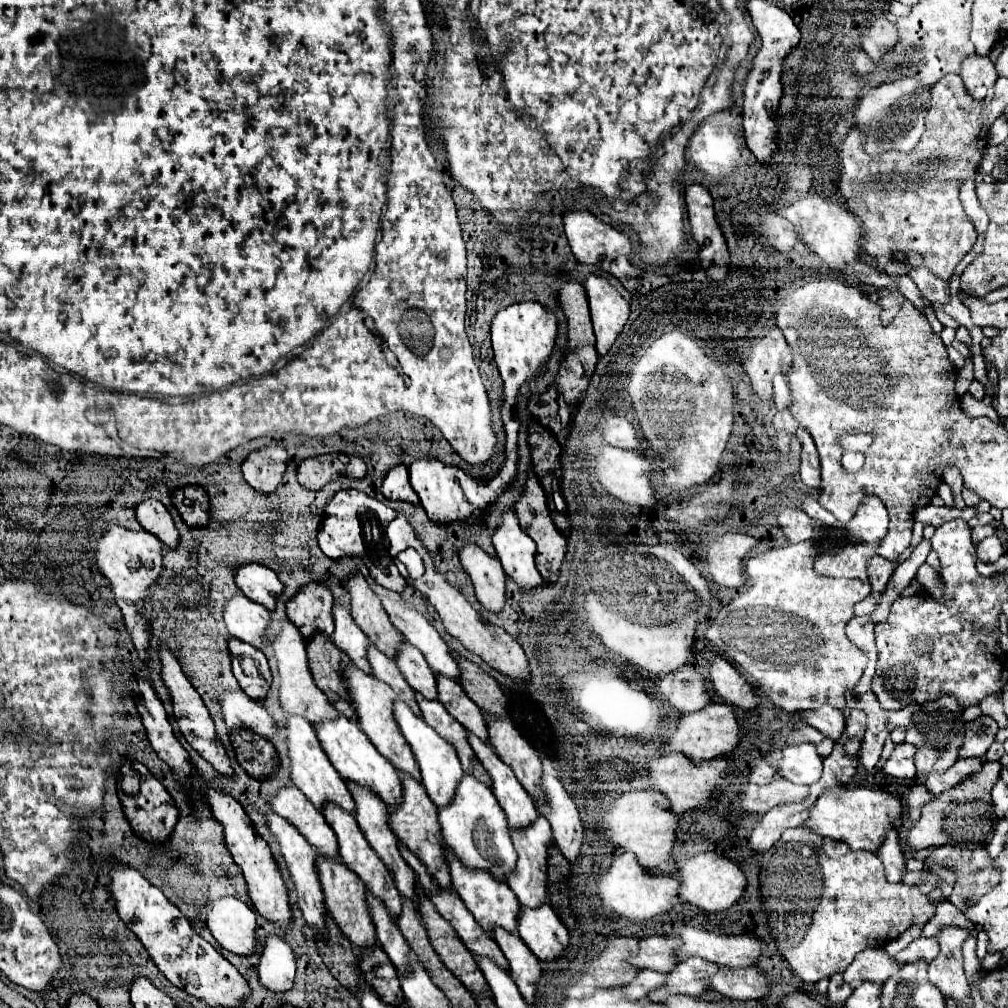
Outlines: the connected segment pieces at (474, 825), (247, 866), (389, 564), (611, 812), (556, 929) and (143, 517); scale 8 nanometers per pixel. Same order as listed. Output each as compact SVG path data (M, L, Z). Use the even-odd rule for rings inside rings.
M464 775L462 783L458 785L456 797L450 805L442 807L438 811L440 825L442 825L442 835L446 841L446 847L454 851L454 855L466 863L468 869L482 869L494 879L506 883L508 875L516 867L516 849L512 845L510 833L508 833L508 823L506 823L506 813L498 805L494 793L480 781L476 781L470 775Z
M204 785L204 789L206 789L206 799L208 799L210 807L212 807L214 817L224 827L228 849L230 849L236 865L242 869L242 873L246 877L248 895L252 899L254 909L266 921L270 921L272 925L276 925L278 929L290 927L290 923L292 923L292 909L290 909L290 903L288 903L288 887L282 881L280 869L278 869L278 865L276 865L276 861L272 857L272 851L270 851L268 843L256 833L250 817L242 811L242 805L240 803L236 803L230 795L224 795L220 791L214 791L214 789L210 789L206 785Z
M346 489L346 491L338 491L328 507L326 507L326 519L324 525L320 527L318 533L318 543L320 549L324 551L326 557L340 561L344 557L360 557L372 579L382 585L384 589L402 593L406 589L406 579L400 575L400 571L394 565L394 559L390 555L390 541L386 535L386 527L398 517L398 513L390 507L386 507L384 503L380 503L374 497L368 497L356 489Z
M646 789L646 791L630 791L616 795L614 803L606 809L604 829L606 837L612 841L614 847L632 851L642 863L642 867L652 869L664 865L670 859L672 845L676 841L678 821L670 811L670 801L666 799L666 795L662 795L656 789Z
M548 903L538 909L524 909L520 913L518 935L526 947L542 961L560 959L570 945L568 929Z
M148 499L148 501L140 503L136 507L136 517L148 533L162 539L170 549L176 549L180 545L180 535L174 527L174 521L172 521L168 509L160 501Z

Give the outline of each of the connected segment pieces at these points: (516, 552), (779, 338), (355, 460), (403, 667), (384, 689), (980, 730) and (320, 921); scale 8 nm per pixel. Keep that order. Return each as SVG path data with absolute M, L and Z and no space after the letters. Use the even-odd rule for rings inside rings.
M508 511L502 517L502 525L496 529L492 543L496 547L498 559L506 575L514 583L518 583L522 591L530 591L534 587L544 585L544 579L540 577L534 565L534 555L536 555L534 541L520 529L514 511Z
M772 327L767 336L750 341L750 353L743 362L743 368L754 393L760 399L770 401L774 397L774 375L784 375L792 369L792 353L778 327Z
M352 457L352 467L348 465L346 473L352 479L364 479L364 475L366 475L366 463L360 457Z
M404 641L396 655L396 665L416 693L424 695L430 701L438 701L436 675L416 647L410 647L410 643Z
M354 665L344 667L344 679L348 683L350 695L352 695L352 705L358 713L358 723L360 729L368 735L368 739L372 741L372 745L398 769L404 771L408 775L412 775L418 783L420 783L420 775L418 775L418 763L414 763L414 755L410 751L410 745L406 743L406 739L402 739L402 733L398 731L398 723L394 719L394 699L396 693L382 681L378 681L376 677L366 675L364 671L360 671Z
M978 717L966 725L964 743L960 747L960 757L984 757L988 747L994 743L998 725L992 717Z
M268 815L268 827L270 831L276 835L282 855L286 859L288 871L292 875L292 881L296 885L296 893L298 893L298 907L304 913L306 923L324 933L326 935L326 905L324 905L324 893L320 887L320 879L318 879L318 871L316 871L316 861L318 861L318 853L314 851L314 847L310 847L310 843L306 843L306 839L296 831L296 827L292 827L292 823L288 823L286 819L282 819L280 815Z

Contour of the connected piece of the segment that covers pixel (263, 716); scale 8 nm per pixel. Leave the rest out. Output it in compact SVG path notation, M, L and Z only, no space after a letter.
M244 691L224 693L220 705L226 719L226 727L230 731L250 729L254 735L260 735L264 739L272 739L278 731L278 725L272 715L260 703L246 697Z

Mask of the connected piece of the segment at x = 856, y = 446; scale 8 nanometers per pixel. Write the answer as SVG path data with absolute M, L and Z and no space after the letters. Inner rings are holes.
M848 433L848 435L842 435L840 443L842 443L844 449L850 449L850 451L866 451L872 443L872 435L852 435L852 433Z

